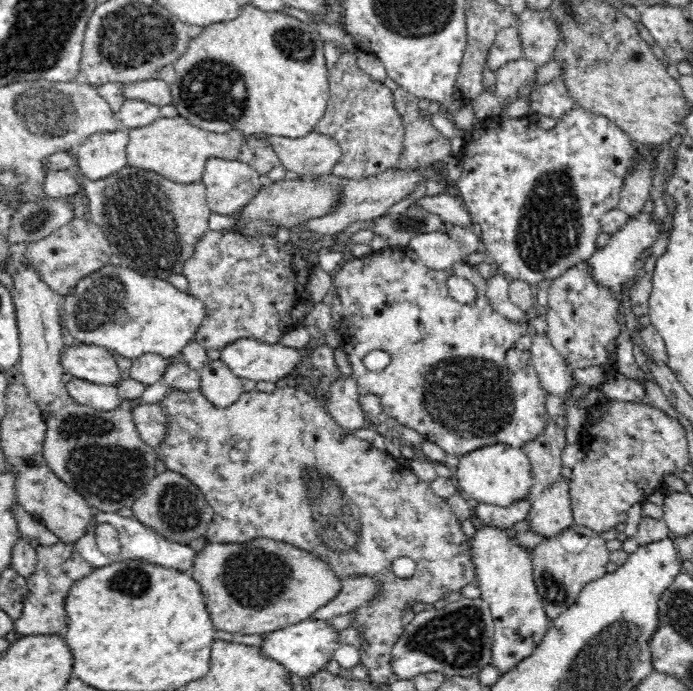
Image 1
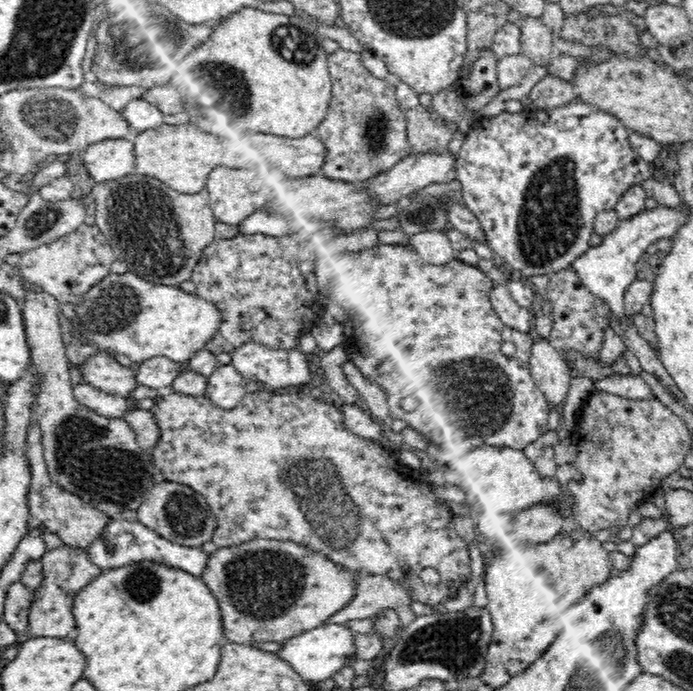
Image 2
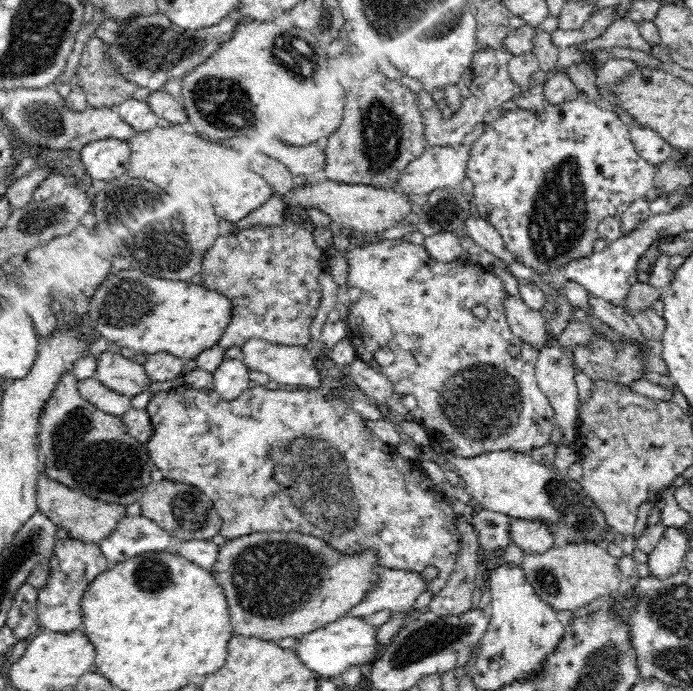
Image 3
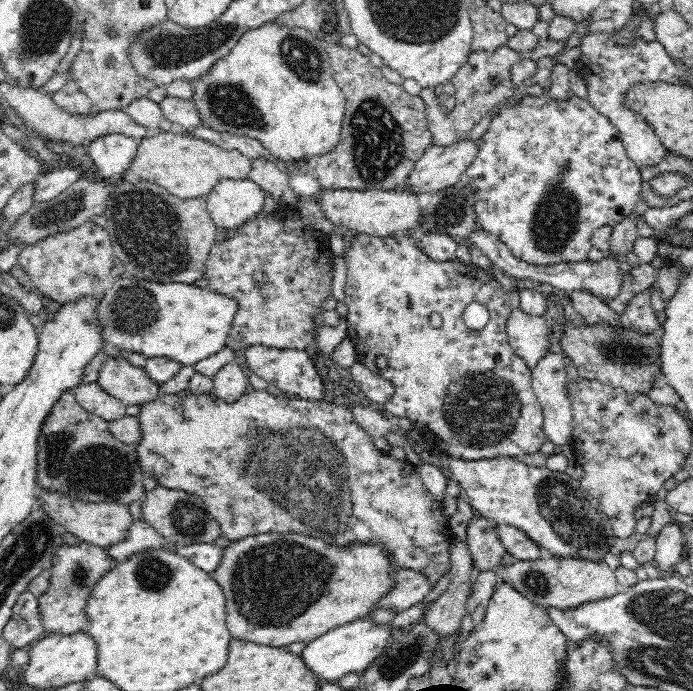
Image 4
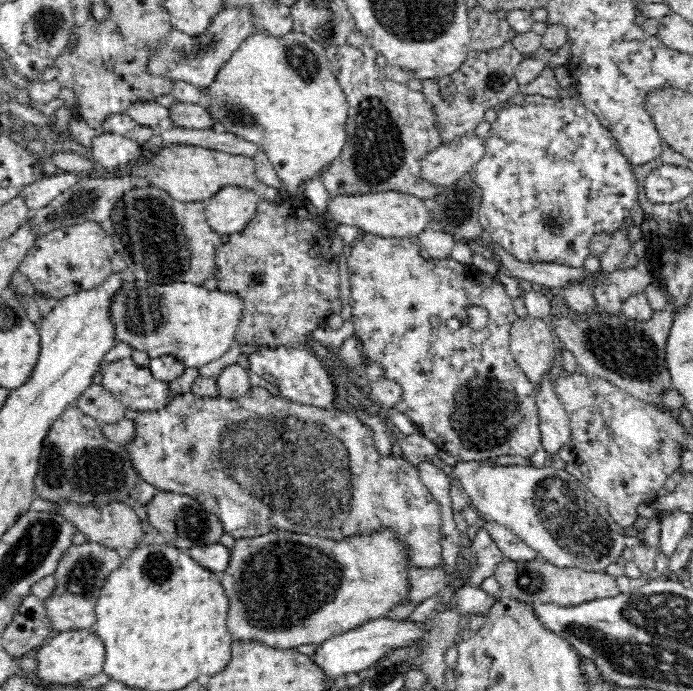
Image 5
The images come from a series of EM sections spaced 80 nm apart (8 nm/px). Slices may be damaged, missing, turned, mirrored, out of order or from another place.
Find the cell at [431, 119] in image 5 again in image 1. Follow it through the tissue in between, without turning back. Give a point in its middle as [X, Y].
[362, 118]

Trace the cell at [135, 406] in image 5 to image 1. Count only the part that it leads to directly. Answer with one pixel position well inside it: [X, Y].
[97, 365]

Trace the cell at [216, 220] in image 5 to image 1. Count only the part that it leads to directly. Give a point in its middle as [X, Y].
[231, 186]

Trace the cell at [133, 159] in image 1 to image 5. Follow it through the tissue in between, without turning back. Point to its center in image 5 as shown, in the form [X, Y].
[189, 174]

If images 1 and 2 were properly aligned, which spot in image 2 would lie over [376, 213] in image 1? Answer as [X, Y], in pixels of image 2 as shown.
[373, 209]

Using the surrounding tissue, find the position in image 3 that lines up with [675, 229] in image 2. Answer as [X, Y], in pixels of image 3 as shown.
[682, 230]

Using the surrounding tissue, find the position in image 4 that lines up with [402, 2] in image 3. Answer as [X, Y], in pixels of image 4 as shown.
[406, 0]

